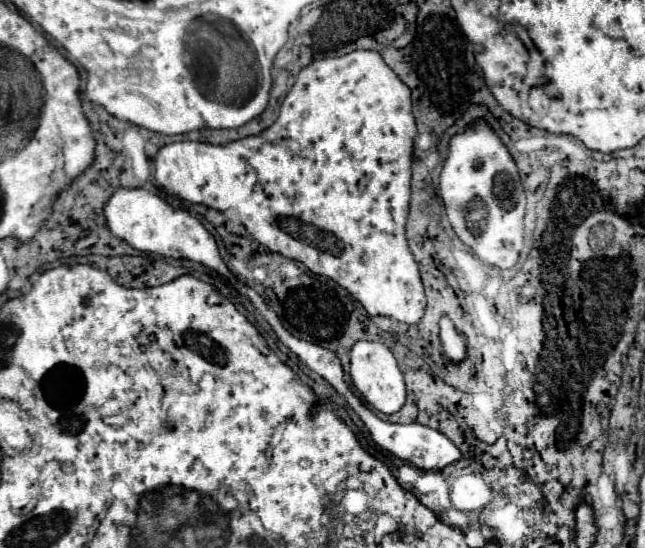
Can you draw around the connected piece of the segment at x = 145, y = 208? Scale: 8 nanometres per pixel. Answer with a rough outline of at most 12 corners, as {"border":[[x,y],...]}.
{"border":[[118,188],[112,234],[140,252],[188,258],[230,283],[216,240],[186,210]]}

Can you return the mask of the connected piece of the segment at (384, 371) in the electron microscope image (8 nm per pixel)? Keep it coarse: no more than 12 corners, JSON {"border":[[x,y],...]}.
{"border":[[356,342],[352,382],[378,412],[406,404],[390,348]]}

